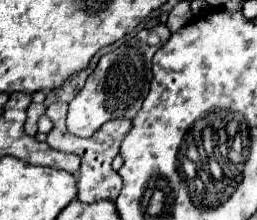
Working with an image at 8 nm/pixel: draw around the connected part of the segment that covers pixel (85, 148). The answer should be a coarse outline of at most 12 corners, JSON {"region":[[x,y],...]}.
{"region":[[67,104],[47,108],[47,144],[81,158],[77,198],[115,202],[119,174],[111,168],[129,120],[111,120],[91,138],[67,132]]}

